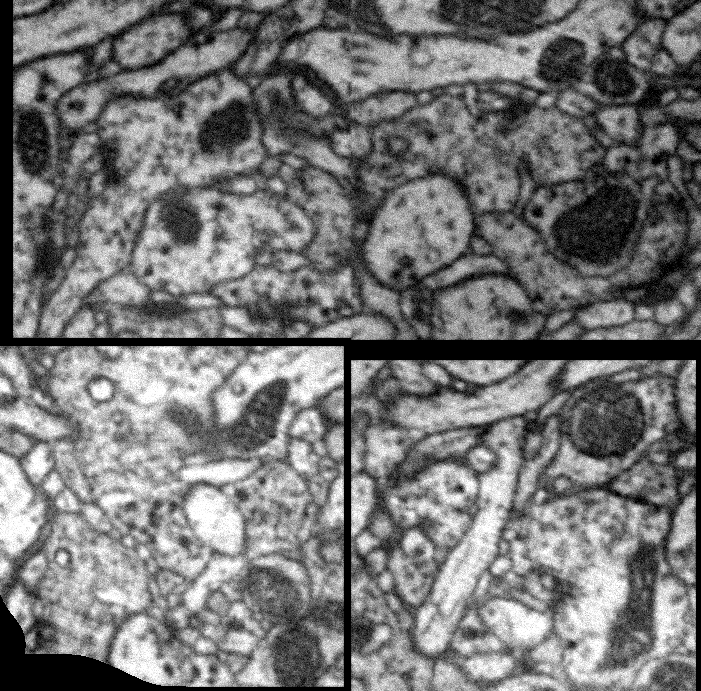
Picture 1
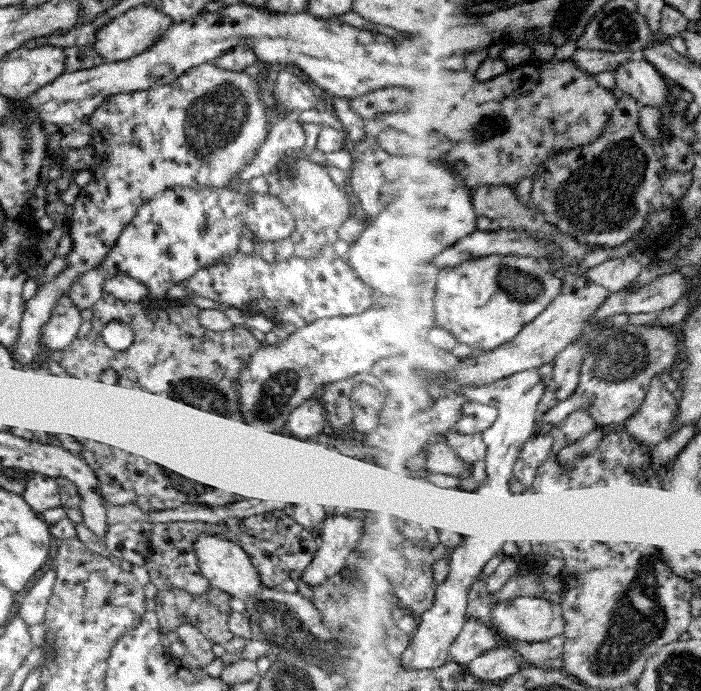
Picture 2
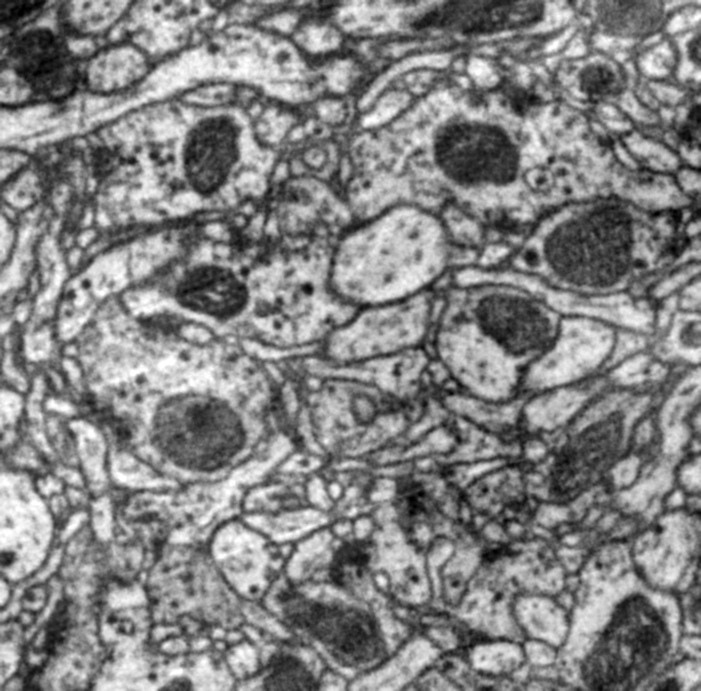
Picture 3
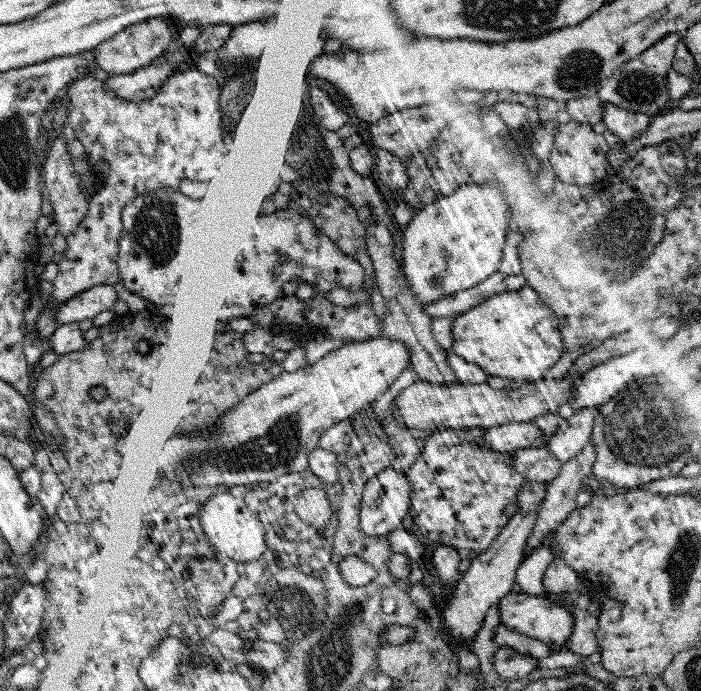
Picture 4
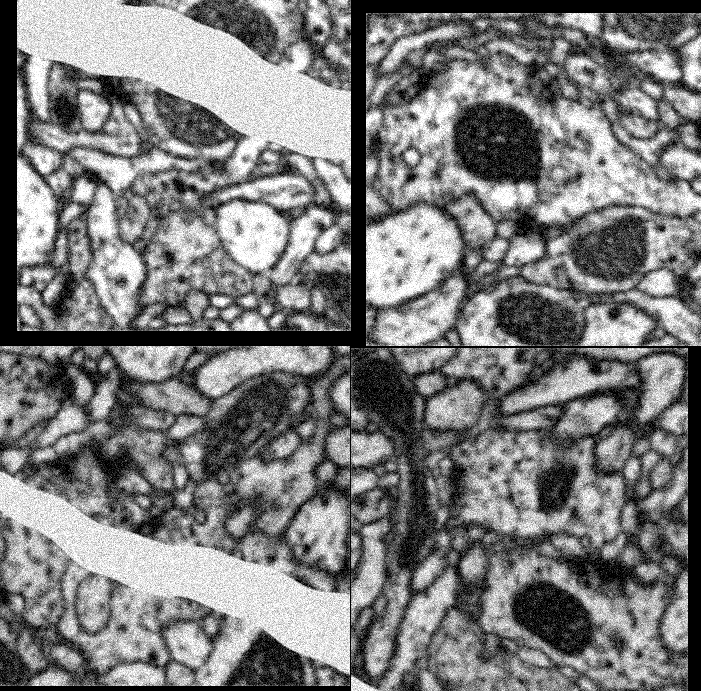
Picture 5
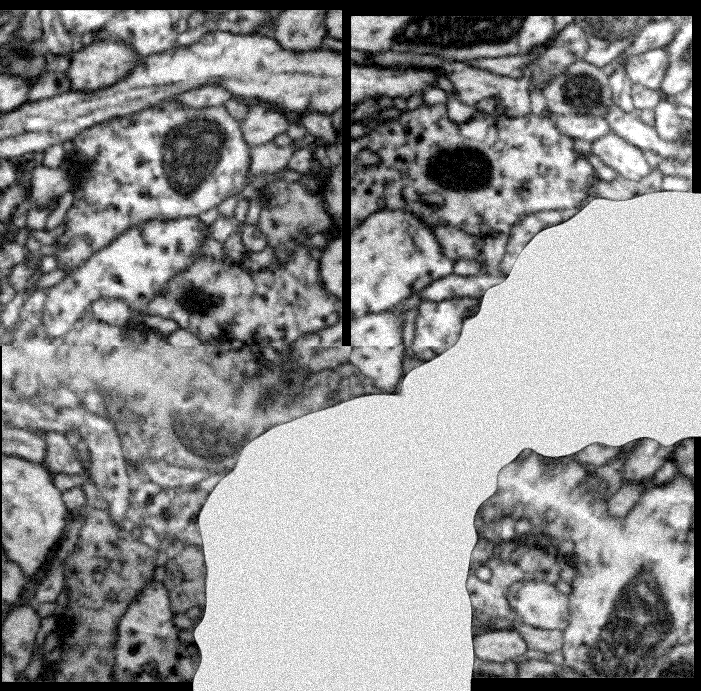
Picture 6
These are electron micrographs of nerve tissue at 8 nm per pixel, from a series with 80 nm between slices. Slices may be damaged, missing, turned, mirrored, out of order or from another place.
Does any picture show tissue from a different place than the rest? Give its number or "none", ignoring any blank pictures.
none

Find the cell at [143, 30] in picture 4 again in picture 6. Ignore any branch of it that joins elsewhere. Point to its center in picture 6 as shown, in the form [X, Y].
[99, 66]

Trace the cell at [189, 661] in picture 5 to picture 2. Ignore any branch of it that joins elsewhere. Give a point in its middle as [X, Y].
[533, 619]

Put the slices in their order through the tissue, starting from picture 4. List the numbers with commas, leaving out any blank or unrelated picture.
4, 1, 2, 6, 3, 5

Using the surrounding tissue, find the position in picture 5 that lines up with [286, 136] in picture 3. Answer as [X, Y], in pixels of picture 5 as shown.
[636, 451]

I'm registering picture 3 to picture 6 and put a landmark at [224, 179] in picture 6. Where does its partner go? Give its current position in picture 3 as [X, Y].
[244, 173]

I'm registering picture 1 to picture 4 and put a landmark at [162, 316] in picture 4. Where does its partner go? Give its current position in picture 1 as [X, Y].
[186, 307]

